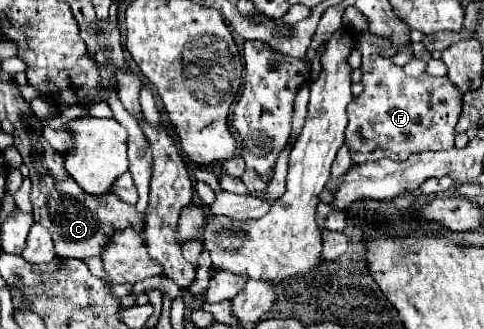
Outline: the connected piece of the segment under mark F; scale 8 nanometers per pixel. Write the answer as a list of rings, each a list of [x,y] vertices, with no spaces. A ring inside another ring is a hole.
[[[370,33],[356,35],[356,49],[360,49],[362,53],[364,91],[354,101],[354,105],[348,105],[346,143],[350,147],[350,157],[354,163],[376,161],[382,157],[388,157],[392,161],[406,161],[412,153],[448,151],[454,147],[454,127],[458,123],[458,115],[462,109],[462,95],[446,77],[432,77],[424,73],[414,79],[414,77],[404,75],[404,69],[396,67],[394,63],[376,63],[376,61],[382,61],[382,51],[388,47],[390,47],[390,39],[376,37]]]

